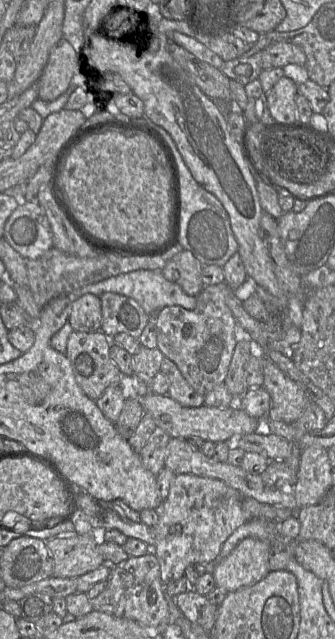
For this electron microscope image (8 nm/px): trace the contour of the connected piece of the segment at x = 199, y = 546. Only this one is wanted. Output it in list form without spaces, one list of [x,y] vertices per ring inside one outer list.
[[[177,474],[167,498],[157,510],[159,521],[154,526],[152,550],[160,563],[160,578],[165,586],[184,576],[185,569],[192,563],[210,566],[218,561],[223,543],[246,522],[253,519],[283,522],[296,513],[244,496],[224,481],[193,474]]]

